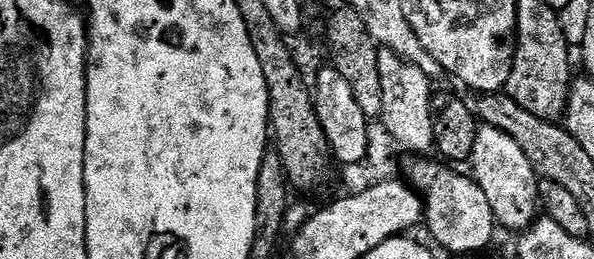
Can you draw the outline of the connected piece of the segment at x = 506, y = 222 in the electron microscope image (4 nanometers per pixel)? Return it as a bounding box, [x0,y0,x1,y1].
[468,124,539,230]

